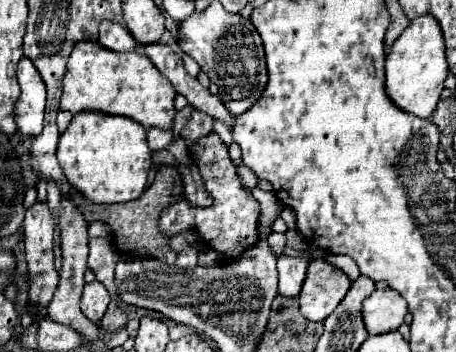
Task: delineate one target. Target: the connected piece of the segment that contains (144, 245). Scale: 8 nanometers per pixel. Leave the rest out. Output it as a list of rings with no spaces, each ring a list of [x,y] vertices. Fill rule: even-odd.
[[[161,165],[153,185],[137,201],[117,203],[117,205],[95,205],[93,201],[85,199],[79,191],[71,191],[71,199],[77,205],[77,209],[85,215],[87,223],[101,219],[113,229],[113,237],[115,237],[113,241],[117,245],[117,251],[121,251],[121,255],[125,253],[131,257],[157,257],[163,263],[175,263],[177,253],[169,247],[169,237],[159,229],[159,217],[161,217],[163,209],[167,209],[169,205],[173,205],[181,199],[183,191],[185,191],[183,179],[181,179],[181,173],[177,171],[177,167]],[[129,251],[135,251],[135,253],[129,253]]]

